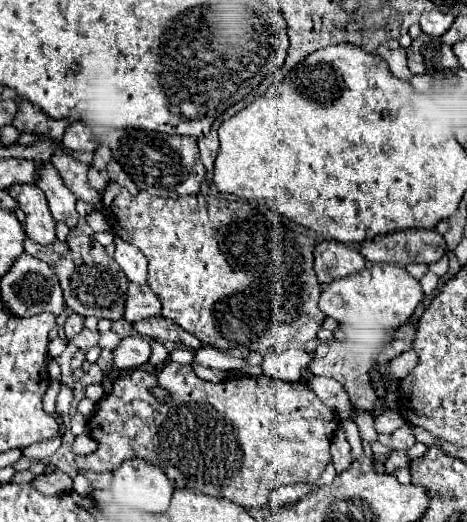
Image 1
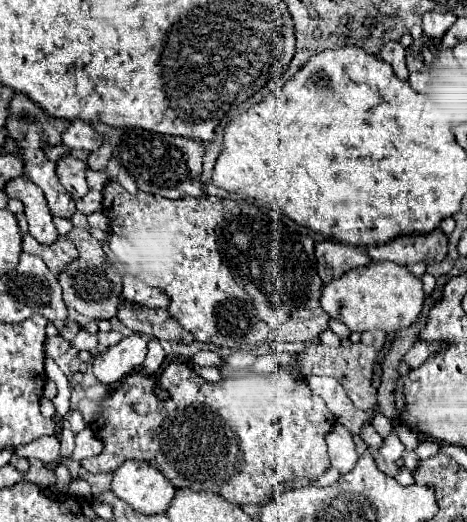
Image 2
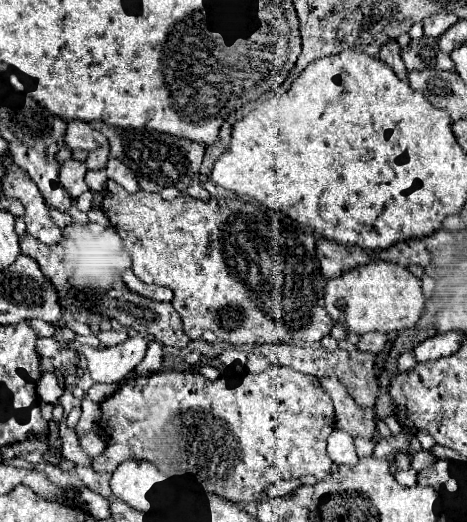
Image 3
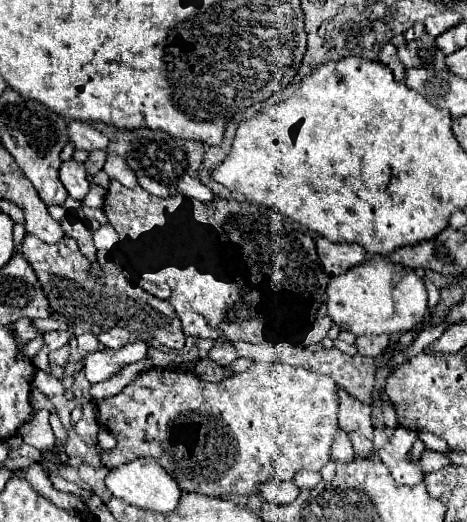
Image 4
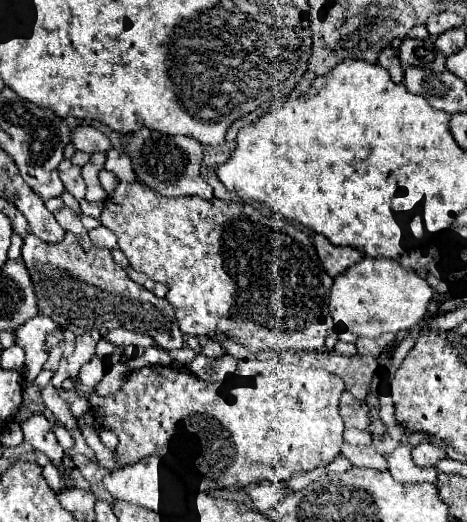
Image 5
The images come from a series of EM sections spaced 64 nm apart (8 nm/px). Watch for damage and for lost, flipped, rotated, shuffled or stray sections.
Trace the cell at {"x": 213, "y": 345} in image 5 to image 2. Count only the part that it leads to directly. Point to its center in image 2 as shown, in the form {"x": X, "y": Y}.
{"x": 240, "y": 361}

